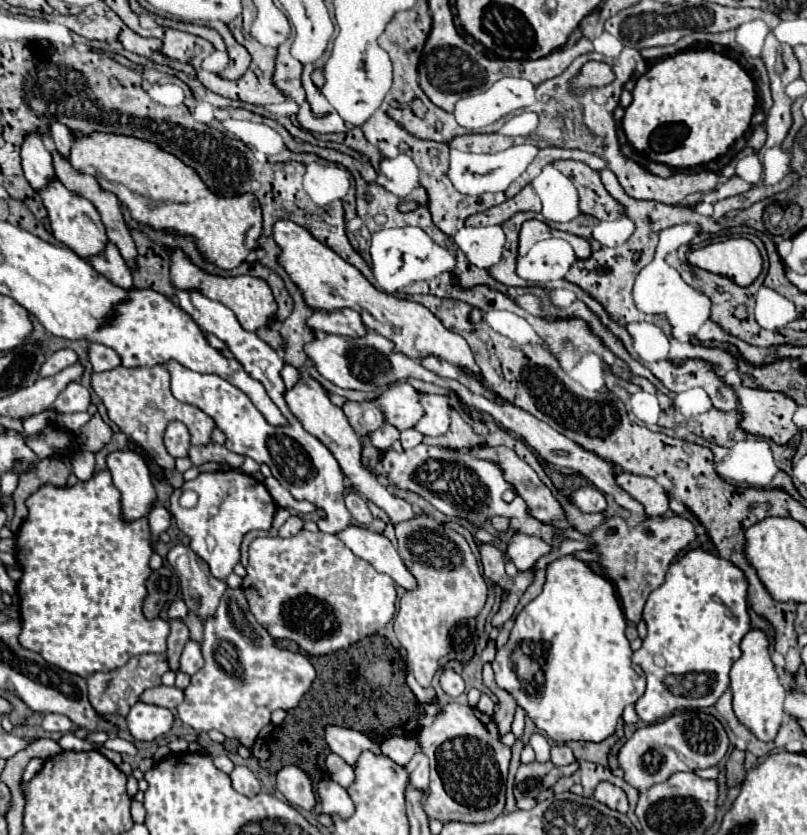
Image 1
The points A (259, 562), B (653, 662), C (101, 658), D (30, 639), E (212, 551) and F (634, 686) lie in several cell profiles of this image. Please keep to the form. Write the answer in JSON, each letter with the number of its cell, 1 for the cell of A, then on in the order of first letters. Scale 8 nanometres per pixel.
{"A":1,"B":2,"C":3,"D":3,"E":4,"F":5}

